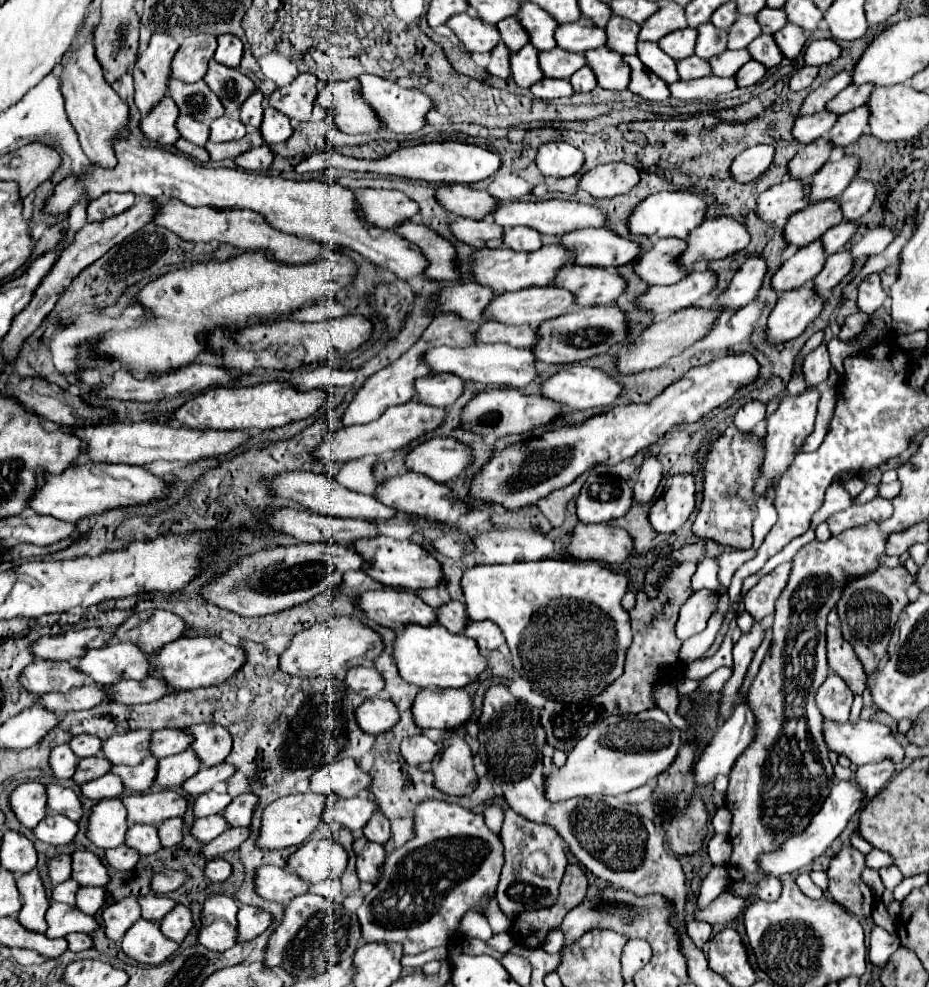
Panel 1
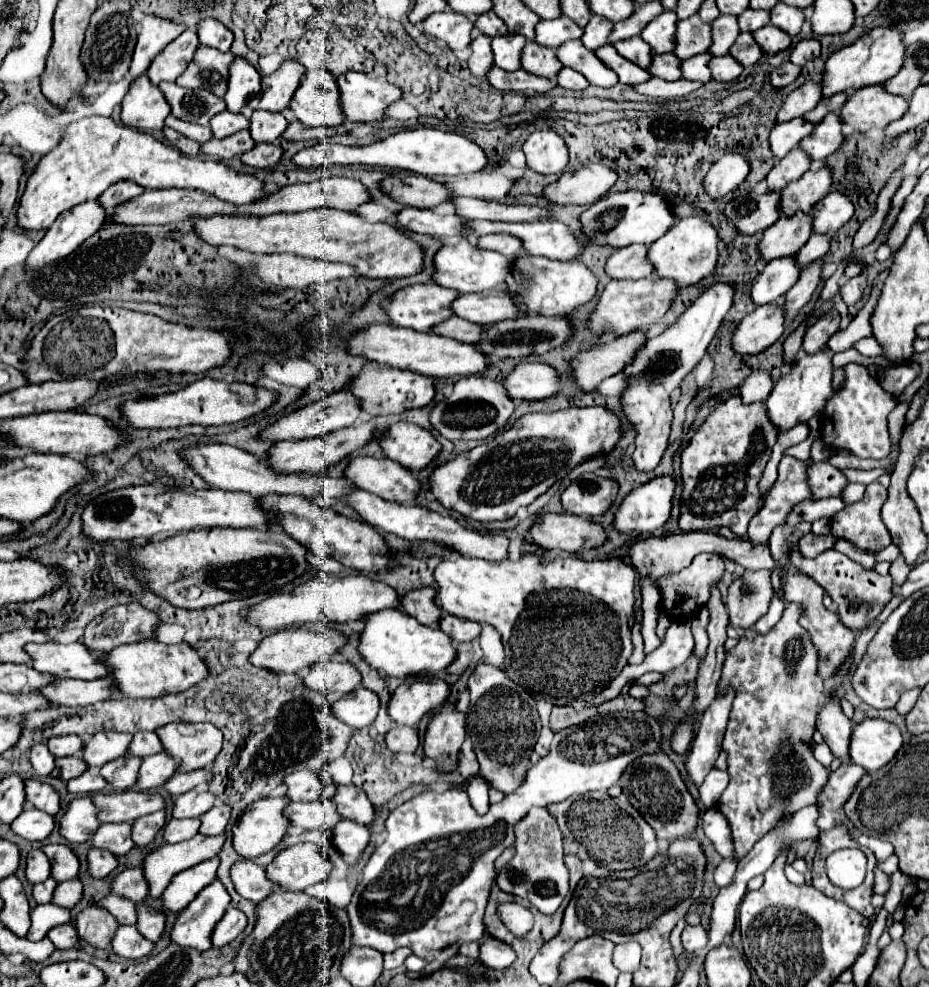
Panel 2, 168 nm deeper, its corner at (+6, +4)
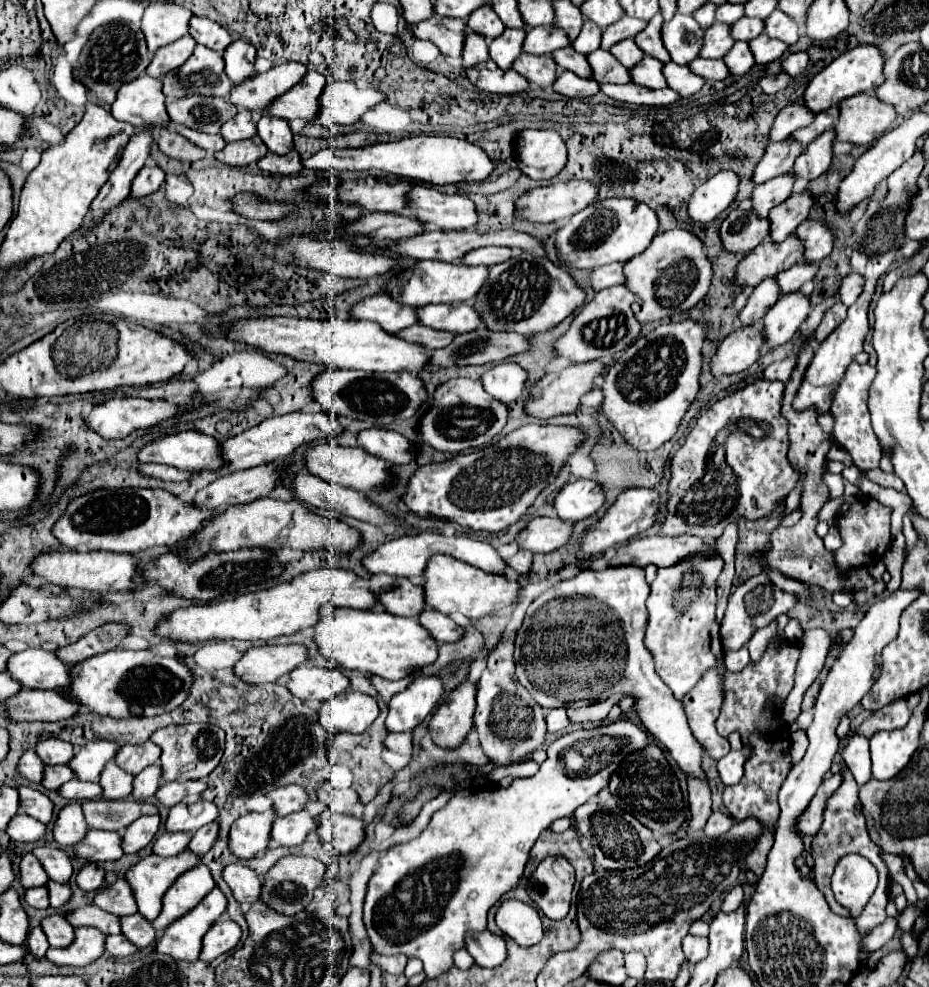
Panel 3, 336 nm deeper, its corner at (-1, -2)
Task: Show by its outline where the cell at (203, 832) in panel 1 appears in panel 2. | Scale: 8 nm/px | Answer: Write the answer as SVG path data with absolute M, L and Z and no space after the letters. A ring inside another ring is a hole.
M171 819L165 825L163 839L167 843L179 843L197 835L197 829L199 829L199 819Z

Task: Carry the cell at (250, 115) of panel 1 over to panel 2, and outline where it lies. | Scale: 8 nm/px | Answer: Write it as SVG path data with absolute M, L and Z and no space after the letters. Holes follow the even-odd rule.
M235 57L229 65L229 83L225 93L225 103L229 111L239 113L255 91L259 91L259 71L243 57Z

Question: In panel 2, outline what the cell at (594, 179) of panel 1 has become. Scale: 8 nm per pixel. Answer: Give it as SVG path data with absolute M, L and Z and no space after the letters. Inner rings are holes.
M601 163L565 171L555 183L543 189L543 195L555 205L591 205L601 199L617 181L617 173Z

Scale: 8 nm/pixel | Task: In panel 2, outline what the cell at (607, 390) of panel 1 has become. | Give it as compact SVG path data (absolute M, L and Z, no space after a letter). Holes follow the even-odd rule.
M517 363L501 383L511 399L539 401L559 391L557 373L545 363Z

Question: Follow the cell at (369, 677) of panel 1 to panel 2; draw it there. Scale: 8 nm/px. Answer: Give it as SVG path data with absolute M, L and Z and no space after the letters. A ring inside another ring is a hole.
M337 659L319 661L303 675L303 685L319 693L351 693L359 683L359 671L349 661Z

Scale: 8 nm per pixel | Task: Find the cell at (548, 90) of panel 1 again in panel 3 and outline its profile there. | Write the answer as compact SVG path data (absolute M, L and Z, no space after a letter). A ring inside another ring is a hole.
M492 59L466 69L466 73L472 85L476 85L486 93L512 95L512 93L528 91L528 81L522 75L518 75L514 69L502 73L502 69Z

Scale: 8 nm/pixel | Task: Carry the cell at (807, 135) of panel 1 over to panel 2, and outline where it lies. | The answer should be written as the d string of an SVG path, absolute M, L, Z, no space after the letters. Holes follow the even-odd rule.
M791 119L787 123L777 123L773 129L771 129L771 135L769 135L769 147L771 147L771 153L773 153L773 159L779 161L783 159L793 147L799 145L799 141L803 137L809 135L809 131L813 131L815 125L807 123L805 119Z

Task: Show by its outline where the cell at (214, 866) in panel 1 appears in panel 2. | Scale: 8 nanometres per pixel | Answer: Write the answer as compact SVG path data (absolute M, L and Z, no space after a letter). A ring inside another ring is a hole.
M207 859L187 871L181 871L179 875L175 875L175 879L171 879L169 887L163 891L161 895L161 903L165 911L173 911L179 913L183 907L187 907L197 893L207 887L207 883L215 881L215 873L219 867L219 859Z

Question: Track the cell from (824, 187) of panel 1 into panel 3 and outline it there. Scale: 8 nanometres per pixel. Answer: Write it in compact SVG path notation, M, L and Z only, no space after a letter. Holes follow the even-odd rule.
M806 189L802 193L794 193L790 195L784 203L780 203L778 207L774 207L768 215L770 223L772 223L772 231L770 231L770 239L780 243L784 241L788 235L794 233L794 229L808 219L810 209L814 207L814 197L812 193Z

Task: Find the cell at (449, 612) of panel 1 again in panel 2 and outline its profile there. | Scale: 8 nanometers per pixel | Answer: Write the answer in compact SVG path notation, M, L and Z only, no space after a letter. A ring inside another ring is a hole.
M419 587L405 593L399 601L403 611L423 625L435 625L441 617L441 611L435 605L435 587Z

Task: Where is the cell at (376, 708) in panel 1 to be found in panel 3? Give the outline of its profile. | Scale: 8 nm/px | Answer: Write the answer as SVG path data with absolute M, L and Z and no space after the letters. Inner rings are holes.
M352 691L330 697L320 709L320 723L328 729L330 735L342 731L364 733L364 729L370 727L376 717L378 717L376 699Z

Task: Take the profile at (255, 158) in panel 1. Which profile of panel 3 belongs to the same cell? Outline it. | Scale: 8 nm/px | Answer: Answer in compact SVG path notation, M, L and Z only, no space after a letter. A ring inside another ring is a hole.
M268 151L266 157L258 161L258 167L264 173L274 173L274 175L296 175L302 171L300 155L296 151L290 151L286 155L274 155Z

